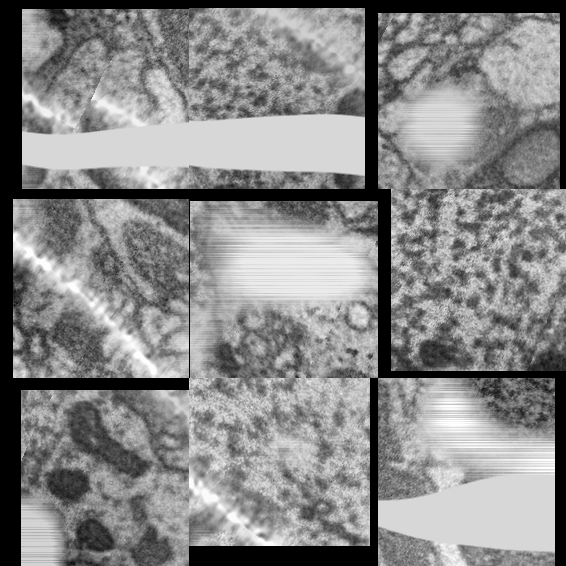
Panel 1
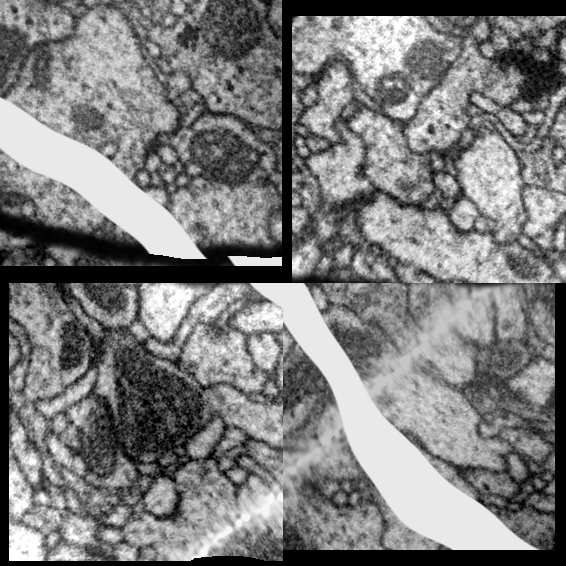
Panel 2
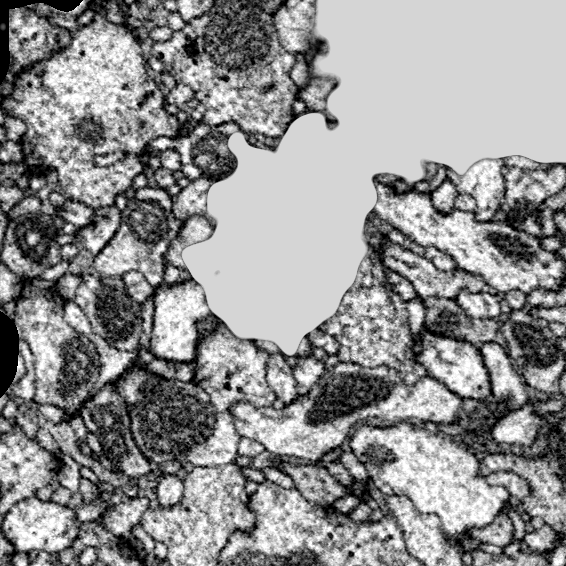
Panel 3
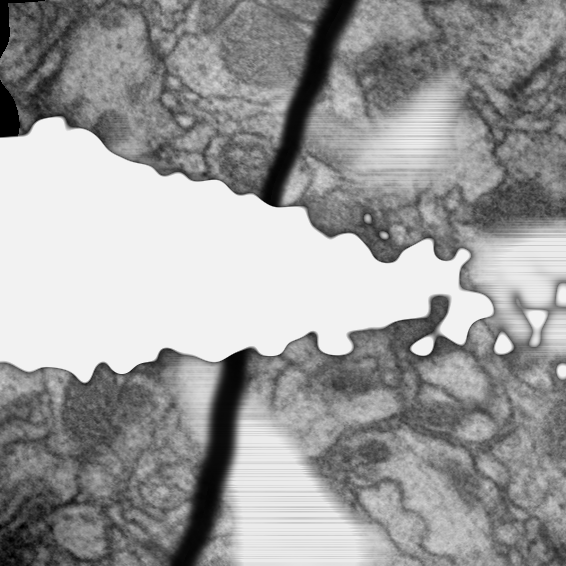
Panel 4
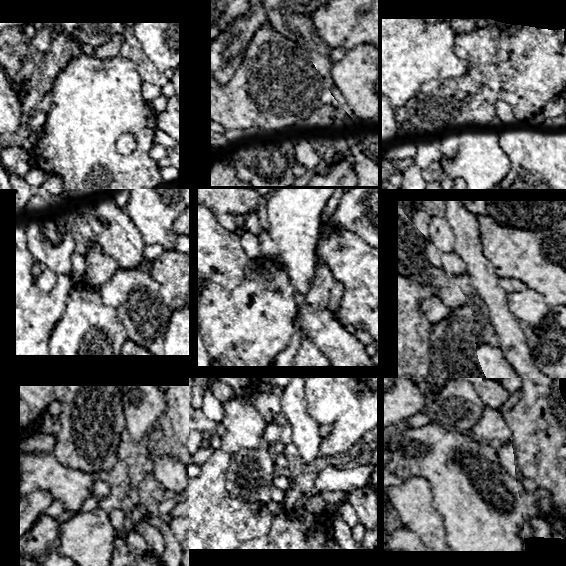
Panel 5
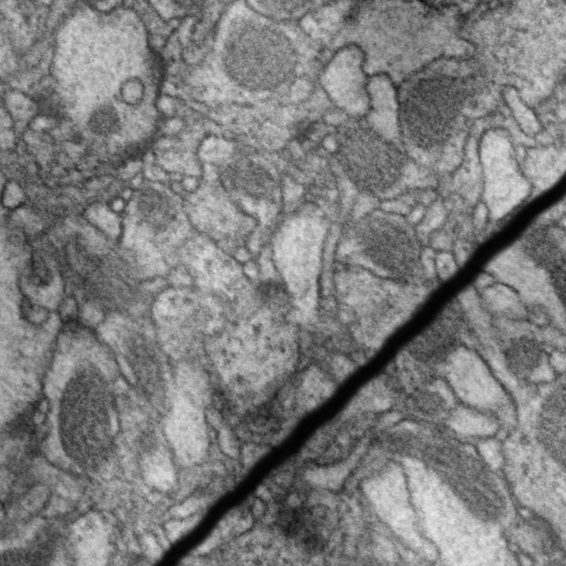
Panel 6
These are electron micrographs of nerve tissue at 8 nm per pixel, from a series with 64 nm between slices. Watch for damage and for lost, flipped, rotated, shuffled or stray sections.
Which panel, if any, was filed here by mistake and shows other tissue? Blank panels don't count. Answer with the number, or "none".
1

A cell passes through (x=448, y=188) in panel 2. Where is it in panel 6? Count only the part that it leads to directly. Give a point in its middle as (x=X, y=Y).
(x=435, y=216)

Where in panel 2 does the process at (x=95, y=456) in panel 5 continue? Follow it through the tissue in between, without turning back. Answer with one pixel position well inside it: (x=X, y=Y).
(x=62, y=352)

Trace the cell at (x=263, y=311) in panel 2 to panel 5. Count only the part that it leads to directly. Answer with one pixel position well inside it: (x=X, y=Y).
(x=348, y=355)

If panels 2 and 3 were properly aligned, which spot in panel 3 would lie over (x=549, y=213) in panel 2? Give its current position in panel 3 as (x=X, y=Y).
(x=527, y=193)

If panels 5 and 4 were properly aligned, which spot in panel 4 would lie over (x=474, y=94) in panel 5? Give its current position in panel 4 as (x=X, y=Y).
(x=452, y=62)

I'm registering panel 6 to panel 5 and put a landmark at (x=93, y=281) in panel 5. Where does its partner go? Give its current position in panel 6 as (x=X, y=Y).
(x=83, y=316)

